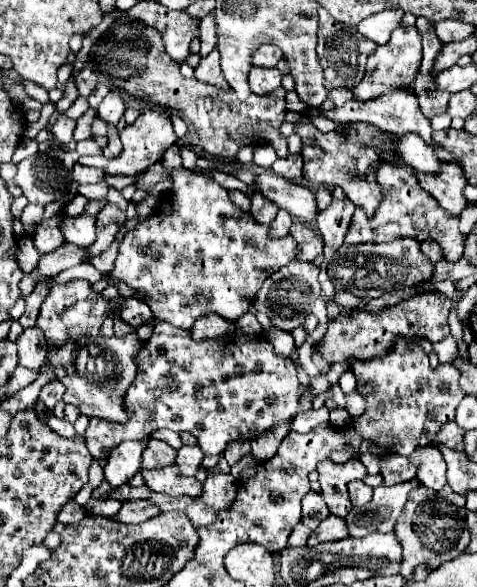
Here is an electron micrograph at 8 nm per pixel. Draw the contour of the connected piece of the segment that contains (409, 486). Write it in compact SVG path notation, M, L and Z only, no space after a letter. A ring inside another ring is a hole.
M412 479L400 485L380 485L374 489L374 497L366 507L360 507L360 521L352 521L348 515L348 529L352 537L364 537L368 533L390 533L394 531L394 525L398 517L404 513L404 507L410 499L410 493L414 487L418 487L420 481Z

